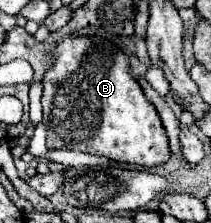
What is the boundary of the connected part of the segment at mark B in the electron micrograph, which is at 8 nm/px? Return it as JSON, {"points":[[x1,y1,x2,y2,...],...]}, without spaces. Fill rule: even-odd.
{"points":[[65,36,49,54,53,64,43,76,41,96,49,150,79,150,147,168,171,158,159,114,133,78,129,58,121,48,107,38]]}

